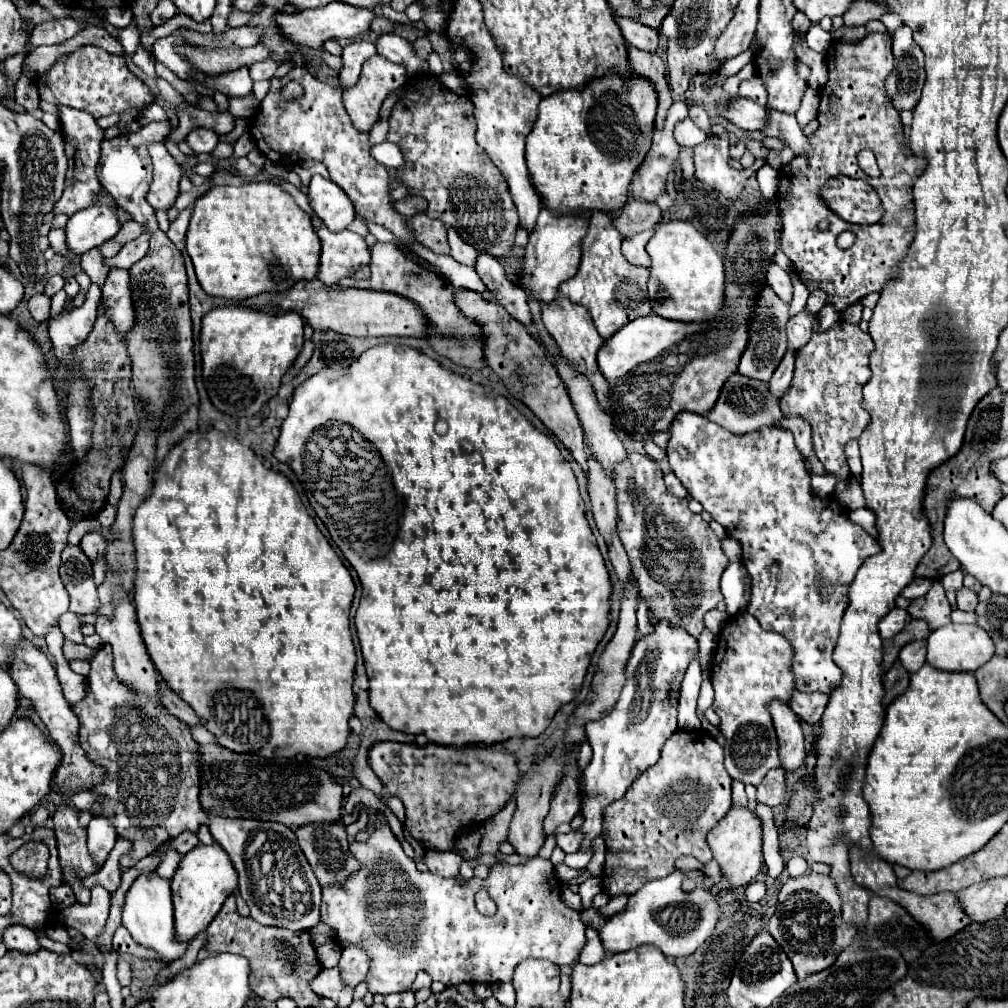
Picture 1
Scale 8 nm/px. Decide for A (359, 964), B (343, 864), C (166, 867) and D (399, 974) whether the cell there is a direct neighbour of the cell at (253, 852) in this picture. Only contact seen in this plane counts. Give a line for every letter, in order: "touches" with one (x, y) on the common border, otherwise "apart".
A: apart
B: touches (306, 859)
C: apart
D: touches (320, 904)

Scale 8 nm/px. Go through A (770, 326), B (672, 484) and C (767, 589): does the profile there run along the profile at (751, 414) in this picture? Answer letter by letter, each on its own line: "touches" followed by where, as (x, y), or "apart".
A: touches (751, 378)
B: apart
C: touches (736, 433)

